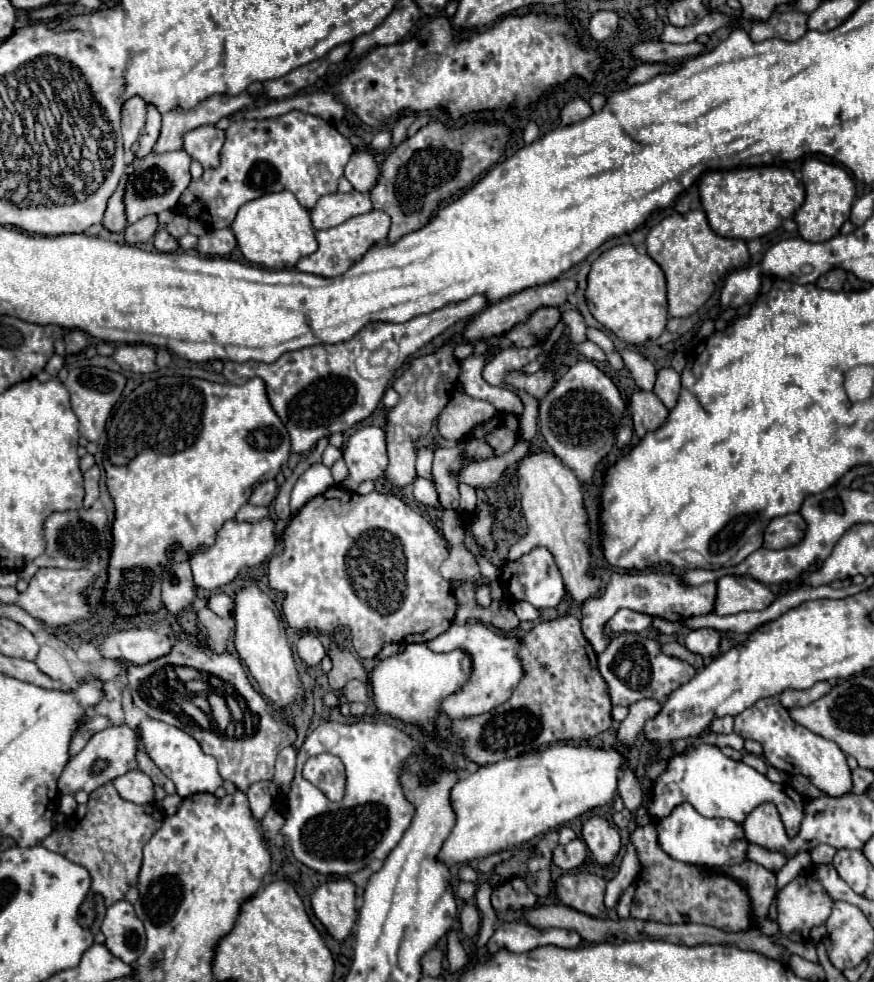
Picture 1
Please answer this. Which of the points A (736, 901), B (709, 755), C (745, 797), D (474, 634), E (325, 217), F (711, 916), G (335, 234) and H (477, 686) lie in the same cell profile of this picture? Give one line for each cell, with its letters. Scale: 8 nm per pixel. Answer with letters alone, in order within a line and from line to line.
A F
B C
D H
E
G

